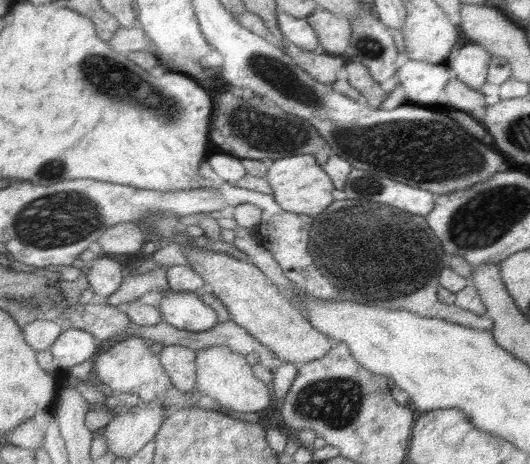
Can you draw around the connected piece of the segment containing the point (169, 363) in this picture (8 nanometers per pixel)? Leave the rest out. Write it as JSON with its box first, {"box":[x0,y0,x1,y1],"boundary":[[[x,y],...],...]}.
{"box":[160,346,196,392],"boundary":[[[166,346],[160,352],[160,364],[164,366],[164,372],[170,376],[172,384],[184,392],[196,392],[196,350],[190,350],[186,346]]]}

